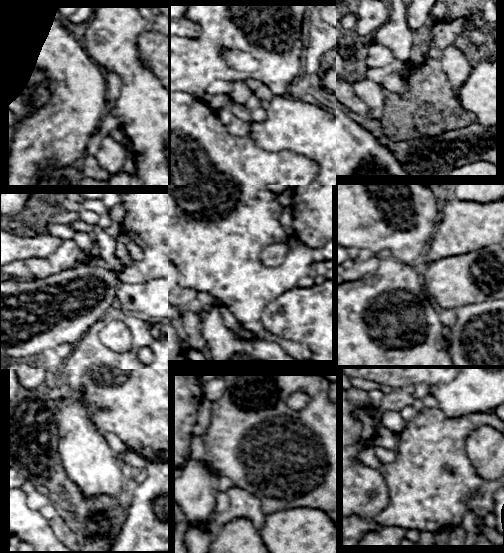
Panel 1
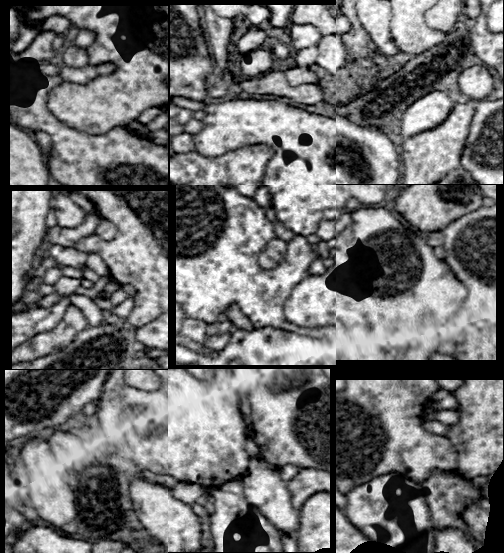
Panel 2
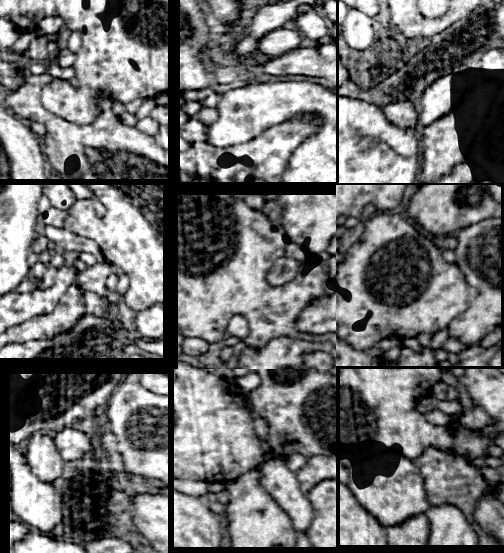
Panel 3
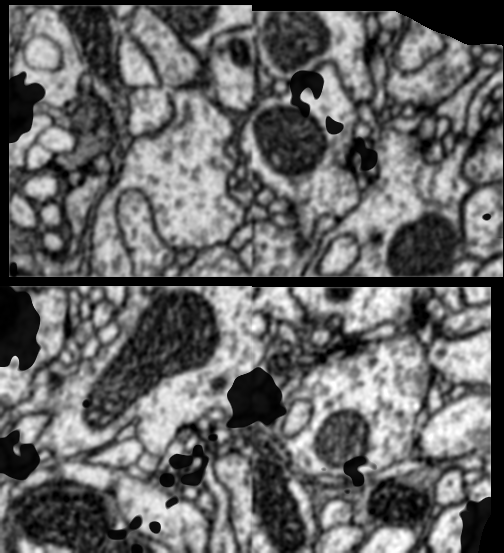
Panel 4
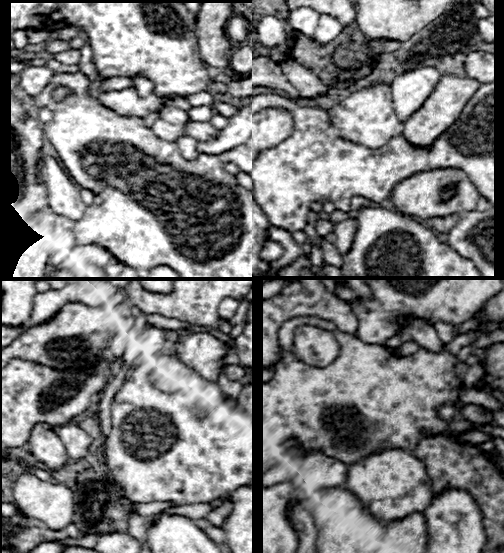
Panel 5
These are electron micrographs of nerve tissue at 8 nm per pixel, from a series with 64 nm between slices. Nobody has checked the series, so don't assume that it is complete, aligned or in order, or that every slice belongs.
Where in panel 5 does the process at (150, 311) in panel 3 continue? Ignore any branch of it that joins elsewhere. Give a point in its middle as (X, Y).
(152, 341)

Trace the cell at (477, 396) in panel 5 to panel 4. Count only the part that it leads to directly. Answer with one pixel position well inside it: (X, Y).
(428, 129)

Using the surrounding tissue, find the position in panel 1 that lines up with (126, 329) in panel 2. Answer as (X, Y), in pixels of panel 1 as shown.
(116, 283)

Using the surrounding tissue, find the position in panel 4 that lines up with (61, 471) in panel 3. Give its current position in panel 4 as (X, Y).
(363, 525)

